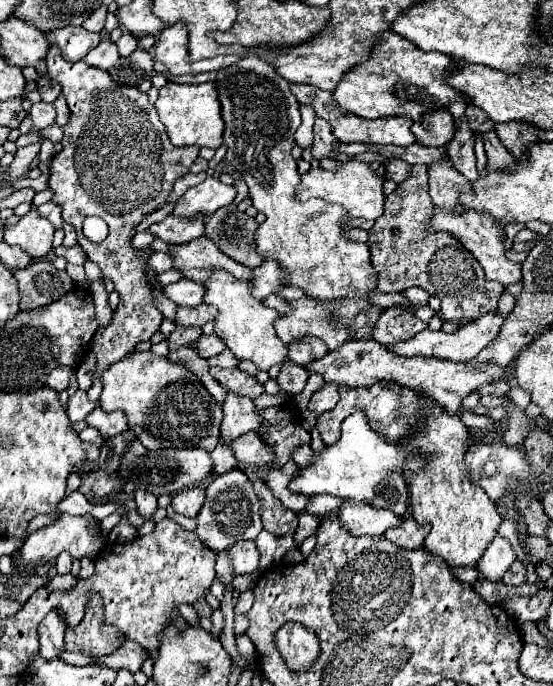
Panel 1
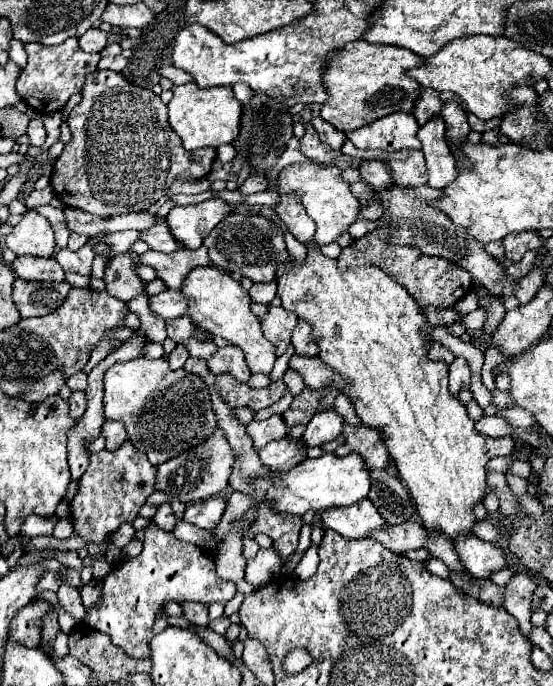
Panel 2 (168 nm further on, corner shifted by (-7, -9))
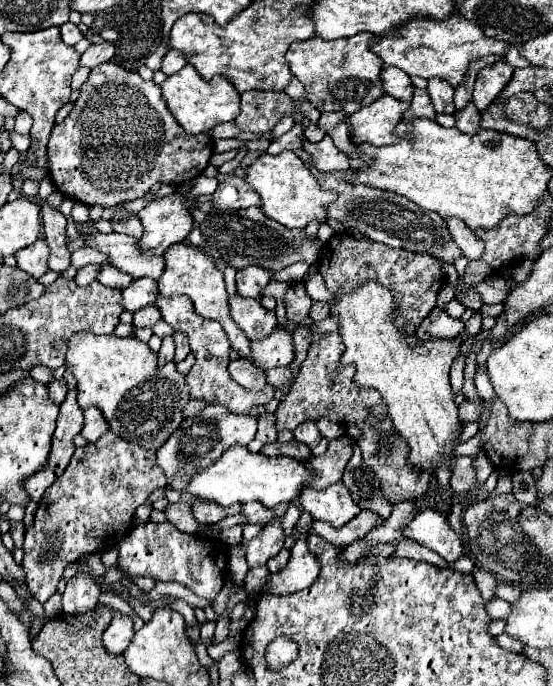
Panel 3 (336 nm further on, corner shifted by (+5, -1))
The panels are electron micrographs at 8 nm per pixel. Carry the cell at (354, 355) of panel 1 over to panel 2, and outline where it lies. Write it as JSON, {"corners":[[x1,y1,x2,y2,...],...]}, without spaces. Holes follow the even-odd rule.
{"corners":[[294,355,290,359,290,367,296,369,304,383,312,389,320,389,324,385,334,385,338,391,344,391,348,381,344,381,344,377,340,377,340,373,336,373,336,369,332,369,330,365,324,365,324,361,320,361,320,357,298,357]]}

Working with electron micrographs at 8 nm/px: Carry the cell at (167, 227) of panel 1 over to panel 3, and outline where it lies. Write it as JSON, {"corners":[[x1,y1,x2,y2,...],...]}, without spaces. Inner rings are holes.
{"corners":[[136,215,118,219,118,221,112,221,112,229,116,233,126,233,126,235,130,235,134,239,138,239,142,235,142,225,140,225,140,219]]}

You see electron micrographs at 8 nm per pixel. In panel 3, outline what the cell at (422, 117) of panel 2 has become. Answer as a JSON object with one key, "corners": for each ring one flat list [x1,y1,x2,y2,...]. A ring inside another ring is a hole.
{"corners":[[382,67,380,71,382,75,382,85,384,85,384,91,400,101,410,101,412,99,412,83,410,83,410,77,396,69,396,67]]}

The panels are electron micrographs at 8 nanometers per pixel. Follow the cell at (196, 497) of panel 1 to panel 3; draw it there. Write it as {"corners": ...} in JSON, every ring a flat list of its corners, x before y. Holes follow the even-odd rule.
{"corners":[[196,501,192,505,192,511,194,511,194,517,200,521,200,523,206,523,206,525,214,525,218,523,220,519,224,517,230,517,230,515,236,515,242,511,242,505,230,505,228,509,216,505,214,501]]}

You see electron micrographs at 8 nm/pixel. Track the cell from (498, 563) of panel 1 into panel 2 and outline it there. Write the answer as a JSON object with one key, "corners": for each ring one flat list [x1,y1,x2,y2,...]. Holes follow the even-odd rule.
{"corners":[[476,535,458,537,454,549,458,551,458,557,466,571,476,579,490,579,492,573,506,567,504,551,496,543,482,541]]}

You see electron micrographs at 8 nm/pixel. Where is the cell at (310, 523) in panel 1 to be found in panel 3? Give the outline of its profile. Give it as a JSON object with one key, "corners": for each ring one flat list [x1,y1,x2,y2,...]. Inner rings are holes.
{"corners":[[282,549,282,551,280,551,276,557,272,557,272,559,270,559,266,565,268,565,270,573,276,573,276,571,280,571,280,569,284,569,284,567,286,567,288,559,290,559,290,551]]}

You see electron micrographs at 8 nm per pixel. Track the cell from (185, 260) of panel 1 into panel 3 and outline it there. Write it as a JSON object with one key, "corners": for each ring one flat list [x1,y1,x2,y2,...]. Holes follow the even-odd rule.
{"corners":[[88,229,82,233,84,247,92,247,104,255,108,255,110,265,132,275,134,279,140,277,152,277,158,279,164,271,164,257,156,257,150,251,142,251,134,237,120,235,120,233,108,233,102,235,94,229]]}

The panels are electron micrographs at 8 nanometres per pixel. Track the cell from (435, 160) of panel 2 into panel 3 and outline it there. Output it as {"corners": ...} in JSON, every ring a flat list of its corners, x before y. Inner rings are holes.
{"corners":[[414,87,414,95,412,95,412,101,410,101,410,107,404,113,404,119,416,119,416,117,434,119,434,115,436,115,436,111,434,111,434,107,430,103,428,91]]}

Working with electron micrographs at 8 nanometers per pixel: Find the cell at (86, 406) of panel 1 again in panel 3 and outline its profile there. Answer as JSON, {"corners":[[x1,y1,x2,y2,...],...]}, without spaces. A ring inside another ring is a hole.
{"corners":[[60,379,60,381,52,381,52,383,48,383,48,389,50,389,50,399,56,403,56,405,60,405,62,401,64,401,64,397,66,397,66,393,68,393,68,387,66,387,66,381,64,379]]}

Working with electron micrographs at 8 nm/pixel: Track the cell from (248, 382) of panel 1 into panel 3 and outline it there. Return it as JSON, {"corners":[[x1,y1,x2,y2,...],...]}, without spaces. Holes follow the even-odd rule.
{"corners":[[158,295,152,305,160,309,160,315,166,323,170,323,174,329,180,329,190,339,192,355,196,357,194,367,186,375,186,385,190,387,190,399,200,399,208,405,210,403,220,403,220,405,228,407,232,413,248,413,252,407,266,405,274,399,274,387,272,385,266,385,264,391,248,391,248,389,240,387,230,377,230,373,228,373,230,343,228,343,228,337,226,337,224,329,216,321,208,321,208,319,200,317,194,311,194,305,188,297,160,297]]}

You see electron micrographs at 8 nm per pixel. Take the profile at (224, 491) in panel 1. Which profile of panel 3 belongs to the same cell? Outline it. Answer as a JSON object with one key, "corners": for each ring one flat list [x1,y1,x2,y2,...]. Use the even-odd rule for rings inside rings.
{"corners":[[234,547,232,549,230,559,228,559,228,567,234,573,234,585,242,587,244,585,244,577,248,573,248,565,246,565,246,559,244,559,244,547]]}

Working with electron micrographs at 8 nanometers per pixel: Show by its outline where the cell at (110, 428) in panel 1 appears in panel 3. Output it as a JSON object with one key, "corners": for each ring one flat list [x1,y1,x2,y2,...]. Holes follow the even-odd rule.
{"corners":[[88,407,84,409,84,429,80,431,84,439,94,443,102,433,108,431,108,423,98,407]]}

